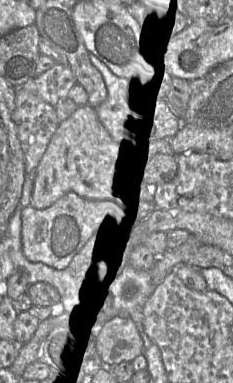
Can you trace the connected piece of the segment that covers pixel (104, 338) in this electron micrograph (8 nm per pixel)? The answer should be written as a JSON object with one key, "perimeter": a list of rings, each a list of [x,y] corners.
{"perimeter":[[[118,315],[100,331],[100,348],[104,362],[115,366],[143,354],[144,342],[135,322],[128,315]]]}

